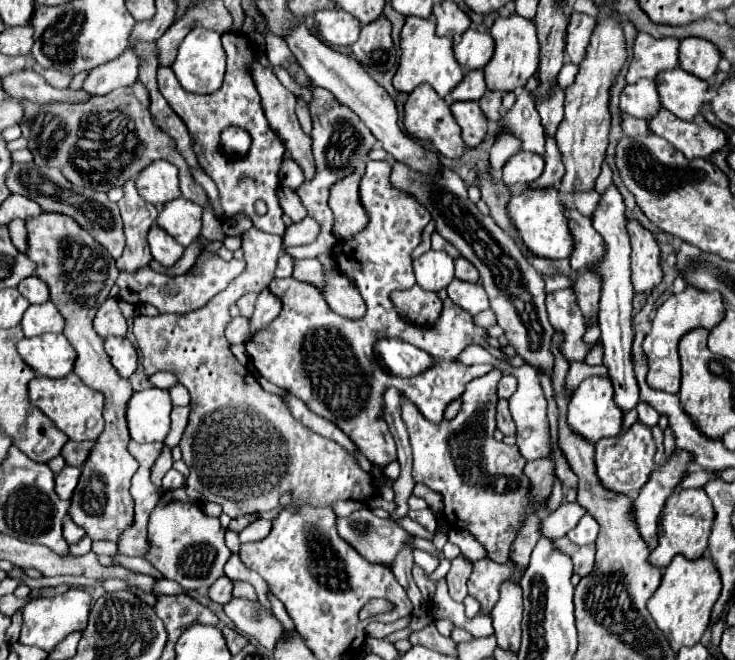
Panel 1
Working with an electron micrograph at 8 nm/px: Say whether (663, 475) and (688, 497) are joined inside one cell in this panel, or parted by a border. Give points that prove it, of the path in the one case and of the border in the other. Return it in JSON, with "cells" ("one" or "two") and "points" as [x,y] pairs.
{"cells":"two","points":[[650,552],[658,547],[659,521],[666,505],[666,500],[674,492],[677,492],[678,488]]}

